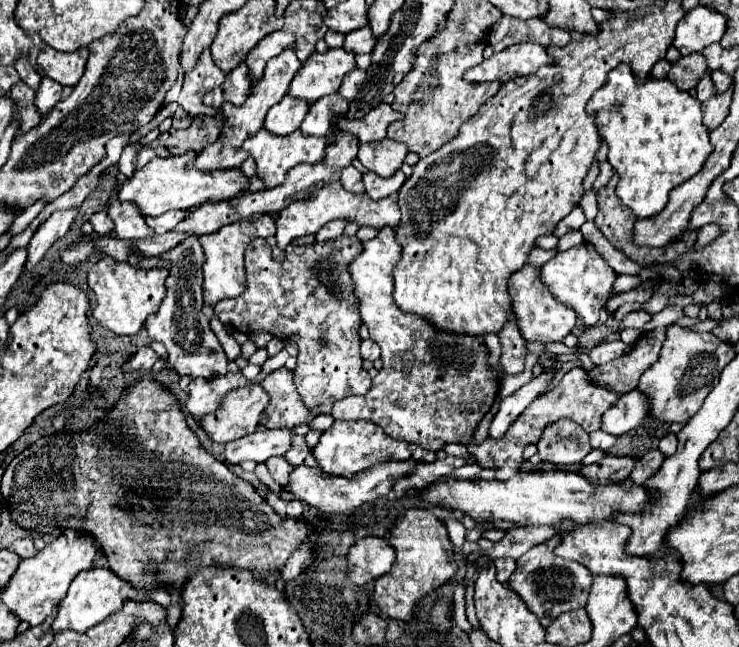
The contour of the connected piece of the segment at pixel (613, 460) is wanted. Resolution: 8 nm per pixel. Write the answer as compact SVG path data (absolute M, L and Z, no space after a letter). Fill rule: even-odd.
M606 455L600 463L594 463L594 465L584 465L582 467L582 475L588 477L592 483L594 481L622 481L626 479L634 465L636 465L636 457L630 457L630 455Z

